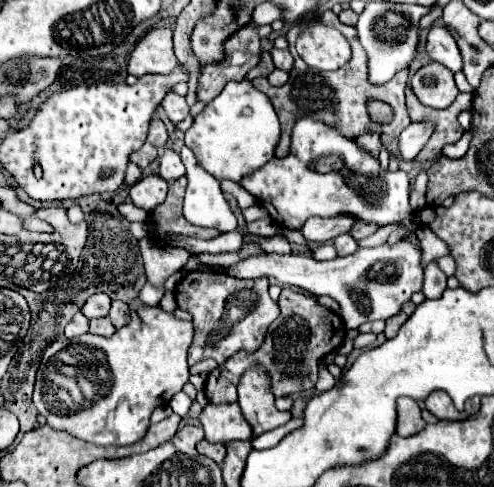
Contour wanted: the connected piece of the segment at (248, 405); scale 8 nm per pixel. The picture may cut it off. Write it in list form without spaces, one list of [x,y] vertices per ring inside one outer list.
[[[249,366],[237,386],[239,406],[249,422],[253,436],[261,436],[291,420],[291,412],[279,412],[271,392],[271,380],[265,368]]]

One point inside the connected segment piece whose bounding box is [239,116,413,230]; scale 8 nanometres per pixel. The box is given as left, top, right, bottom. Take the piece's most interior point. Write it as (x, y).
(325, 173)

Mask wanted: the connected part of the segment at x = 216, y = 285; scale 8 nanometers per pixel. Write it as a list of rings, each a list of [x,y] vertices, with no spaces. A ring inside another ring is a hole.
[[[195,270],[175,288],[177,306],[193,316],[195,340],[189,348],[189,364],[213,358],[223,364],[239,350],[255,352],[265,338],[269,324],[279,316],[279,304],[271,300],[267,280],[235,280],[221,270]]]

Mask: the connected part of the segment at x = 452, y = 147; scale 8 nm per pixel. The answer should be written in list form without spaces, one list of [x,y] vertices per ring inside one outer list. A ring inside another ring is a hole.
[[[465,132],[459,142],[447,144],[443,148],[443,156],[447,156],[447,158],[461,158],[461,156],[465,156],[465,152],[469,148],[469,142],[471,142],[471,132]]]

